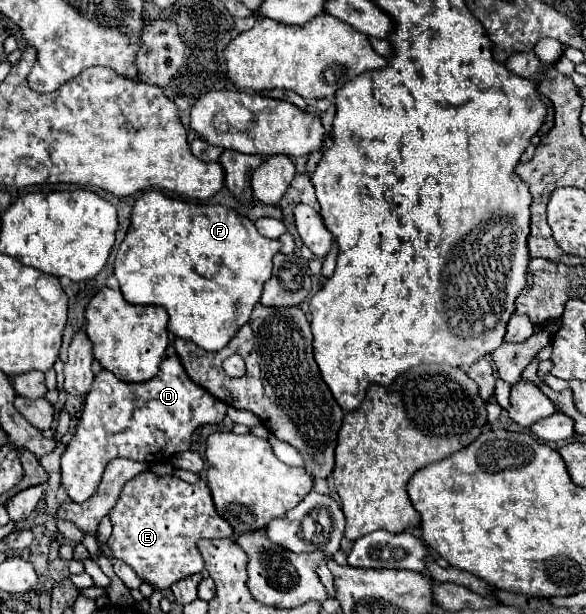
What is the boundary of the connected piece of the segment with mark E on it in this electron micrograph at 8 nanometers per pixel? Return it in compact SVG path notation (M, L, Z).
M142 471L124 485L108 519L114 527L108 539L112 557L130 565L140 579L160 591L204 569L204 559L196 547L198 539L232 535L232 527L216 513L204 481L190 485L172 475L156 475L152 471Z

